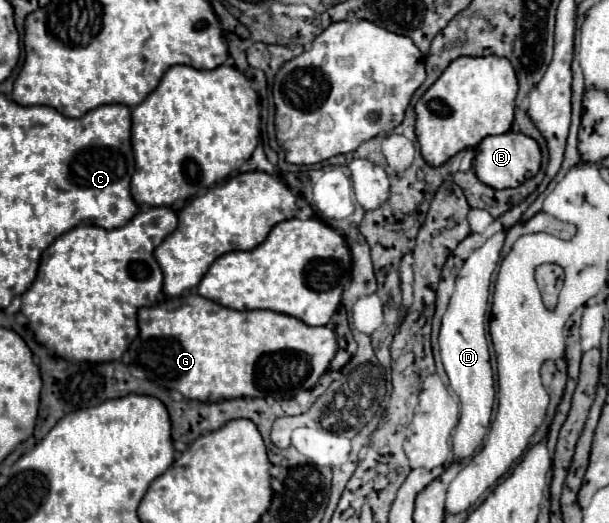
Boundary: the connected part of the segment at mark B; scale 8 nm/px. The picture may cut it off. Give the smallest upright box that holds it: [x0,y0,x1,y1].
[473,131,541,189]

